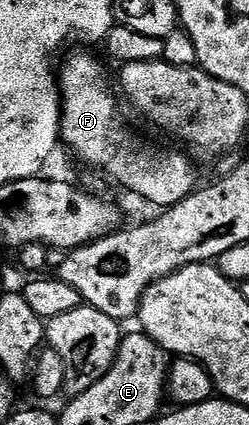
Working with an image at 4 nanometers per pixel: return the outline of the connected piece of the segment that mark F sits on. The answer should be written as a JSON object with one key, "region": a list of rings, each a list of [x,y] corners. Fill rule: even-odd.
{"region":[[[74,54],[66,63],[61,63],[60,66],[60,85],[62,87],[62,136],[61,141],[66,142],[74,149],[74,154],[82,162],[87,162],[90,166],[95,166],[98,170],[103,170],[110,178],[115,178],[120,185],[126,190],[131,190],[134,194],[139,194],[146,202],[151,202],[154,206],[162,206],[158,208],[169,208],[177,204],[177,202],[183,202],[189,194],[193,194],[196,189],[196,183],[194,183],[194,166],[185,158],[182,154],[161,154],[154,146],[149,146],[146,142],[141,142],[140,139],[134,138],[134,134],[125,126],[124,123],[118,119],[118,102],[114,99],[114,94],[110,91],[110,82],[106,79],[106,70],[102,67],[102,62],[94,54]]]}

